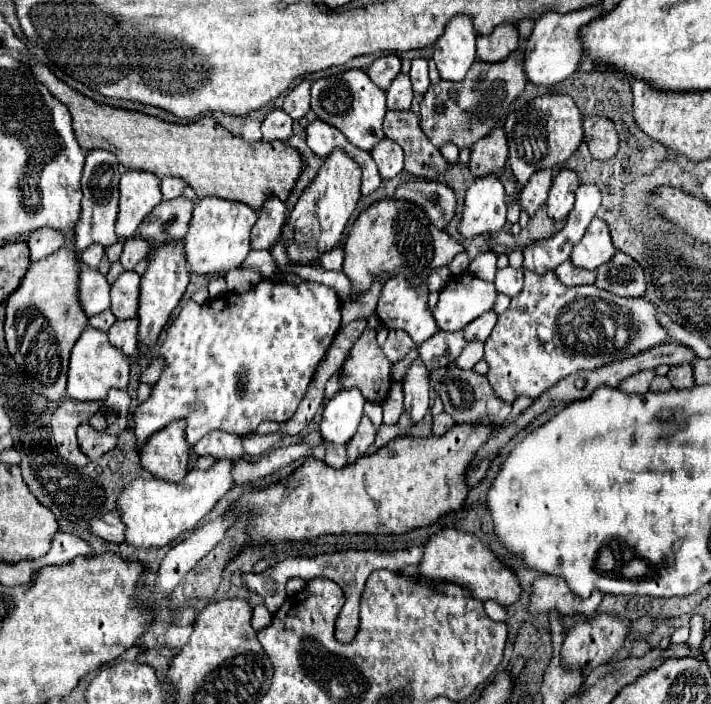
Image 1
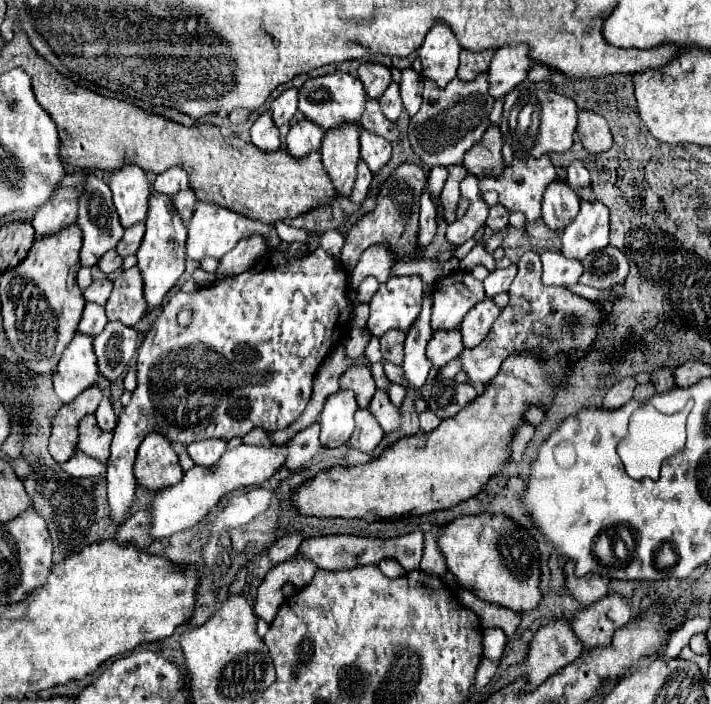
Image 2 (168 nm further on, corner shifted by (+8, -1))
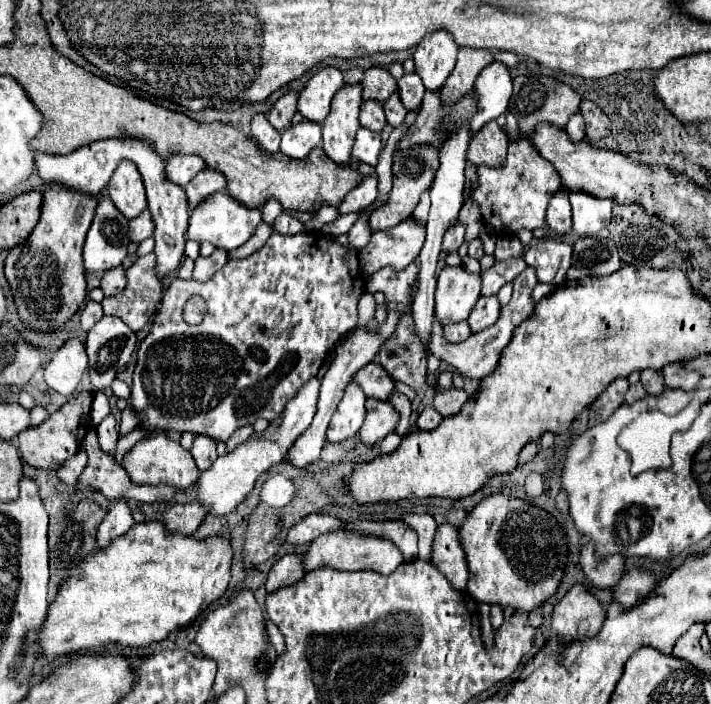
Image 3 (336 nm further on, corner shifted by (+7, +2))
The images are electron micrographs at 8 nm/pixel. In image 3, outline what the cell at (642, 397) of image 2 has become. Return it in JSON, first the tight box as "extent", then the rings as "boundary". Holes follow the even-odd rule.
{"extent":[625,385,647,403],"boundary":[[[631,385],[629,389],[627,389],[627,393],[625,393],[625,403],[635,403],[635,401],[639,401],[639,399],[643,399],[647,393],[645,393],[645,389],[643,389],[643,385]]]}

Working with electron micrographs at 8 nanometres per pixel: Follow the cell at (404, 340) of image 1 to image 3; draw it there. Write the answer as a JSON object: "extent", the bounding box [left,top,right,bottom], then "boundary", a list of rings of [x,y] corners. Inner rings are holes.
{"extent":[379,313,427,391],"boundary":[[[411,313],[403,315],[395,333],[379,351],[381,365],[391,373],[395,381],[419,391],[427,379],[427,353],[421,339],[415,333]]]}

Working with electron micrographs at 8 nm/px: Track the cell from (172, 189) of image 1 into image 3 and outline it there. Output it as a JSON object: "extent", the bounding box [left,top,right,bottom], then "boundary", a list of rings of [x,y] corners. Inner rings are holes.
{"extent":[167,155,205,187],"boundary":[[[171,155],[167,159],[167,179],[185,187],[195,177],[195,173],[199,173],[203,167],[205,167],[205,161],[197,155],[193,155],[193,157]]]}

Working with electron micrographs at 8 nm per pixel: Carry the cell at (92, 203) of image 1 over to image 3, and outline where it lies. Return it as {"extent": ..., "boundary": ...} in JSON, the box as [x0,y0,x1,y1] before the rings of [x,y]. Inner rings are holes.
{"extent":[83,195,127,271],"boundary":[[[101,195],[95,219],[83,247],[87,271],[109,271],[127,257],[127,219],[111,205],[111,199]]]}

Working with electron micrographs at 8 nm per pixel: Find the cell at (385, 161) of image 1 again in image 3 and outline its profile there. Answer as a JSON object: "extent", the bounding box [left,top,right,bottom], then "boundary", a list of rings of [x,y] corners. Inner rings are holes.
{"extent":[353,129,383,167],"boundary":[[[359,129],[357,137],[355,137],[355,145],[353,145],[353,157],[361,163],[367,163],[371,167],[377,165],[379,153],[381,153],[383,145],[381,145],[381,135],[371,131],[371,129]]]}

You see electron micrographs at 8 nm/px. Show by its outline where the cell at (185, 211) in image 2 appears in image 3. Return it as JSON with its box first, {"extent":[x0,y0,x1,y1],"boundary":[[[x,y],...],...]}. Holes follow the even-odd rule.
{"extent":[185,167,227,209],"boundary":[[[205,167],[185,187],[187,199],[189,199],[189,209],[195,209],[203,199],[207,199],[209,195],[213,195],[225,187],[227,187],[227,179],[223,177],[223,173]]]}

